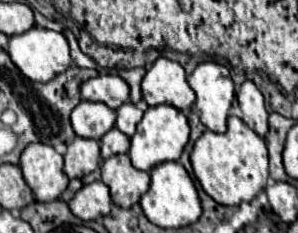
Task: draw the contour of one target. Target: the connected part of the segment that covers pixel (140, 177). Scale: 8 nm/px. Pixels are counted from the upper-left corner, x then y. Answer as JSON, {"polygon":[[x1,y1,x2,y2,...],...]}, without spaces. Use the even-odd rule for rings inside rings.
{"polygon":[[116,154,102,162,102,182,110,188,110,198,122,208,130,208,150,186,150,174,132,166,128,154]]}

